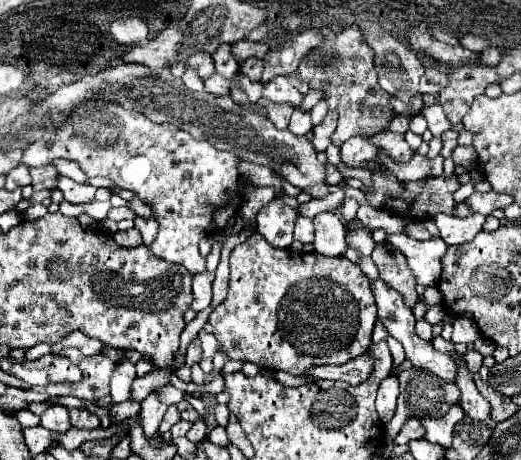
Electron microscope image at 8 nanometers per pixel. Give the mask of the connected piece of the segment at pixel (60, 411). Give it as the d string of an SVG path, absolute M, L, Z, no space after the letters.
M52 405L44 415L42 415L42 427L48 431L56 431L56 433L66 433L72 425L70 425L70 417L68 411L62 405Z

